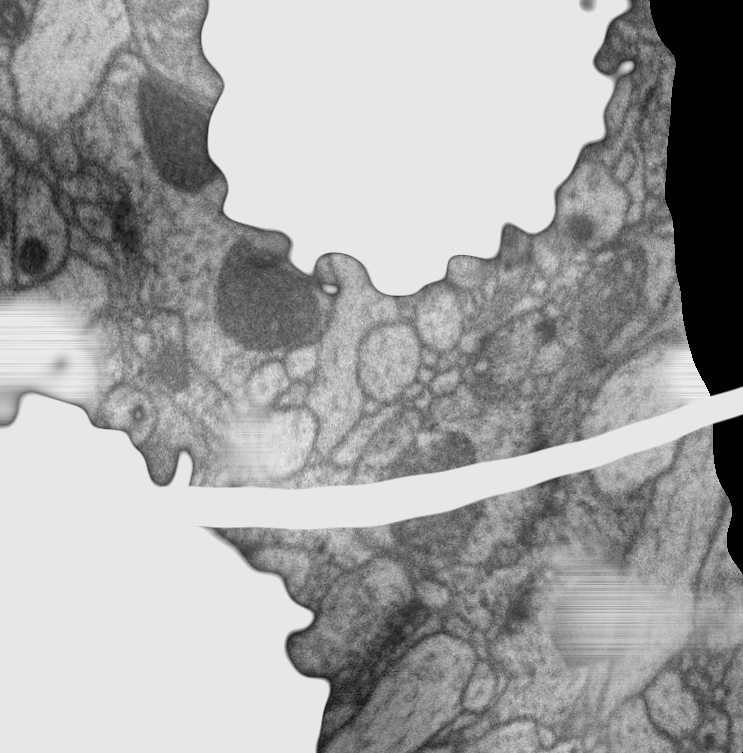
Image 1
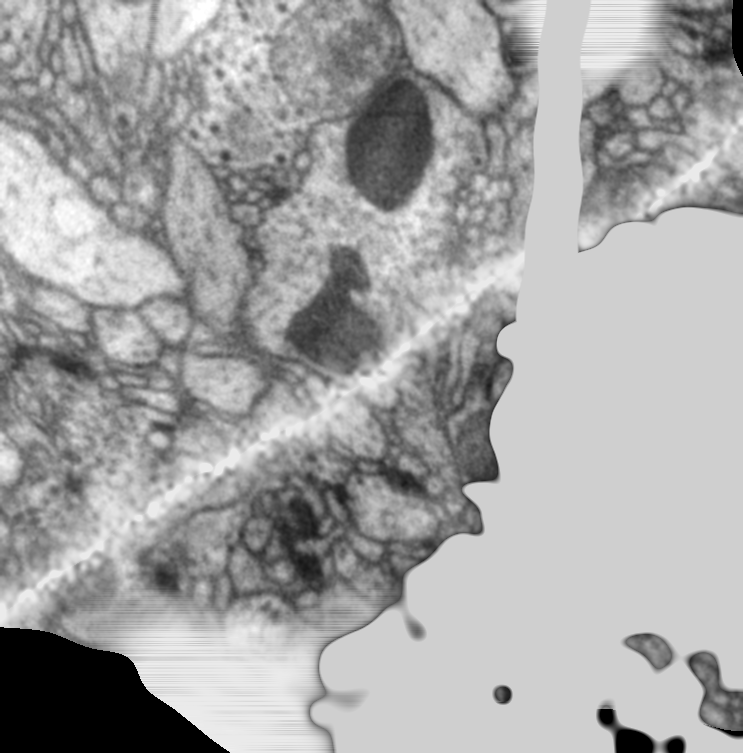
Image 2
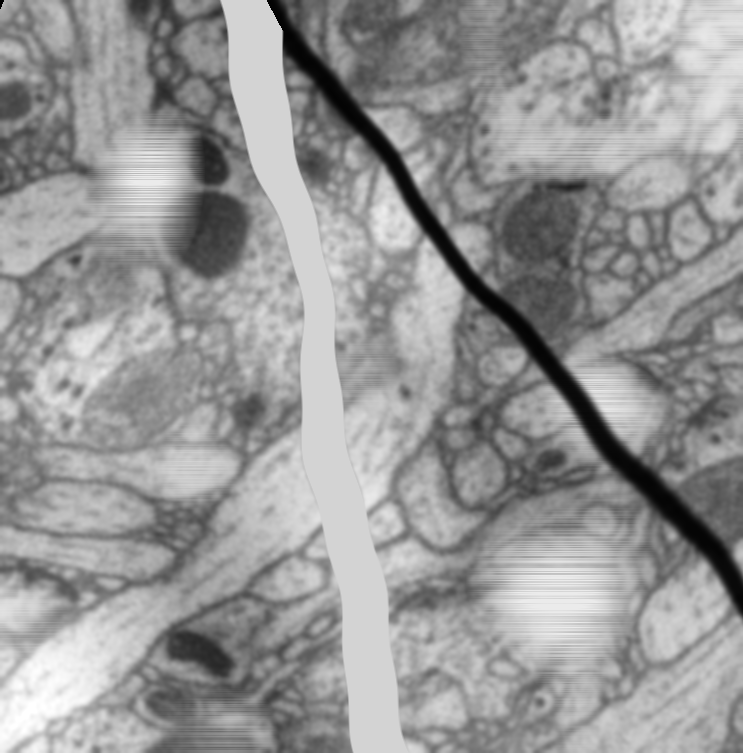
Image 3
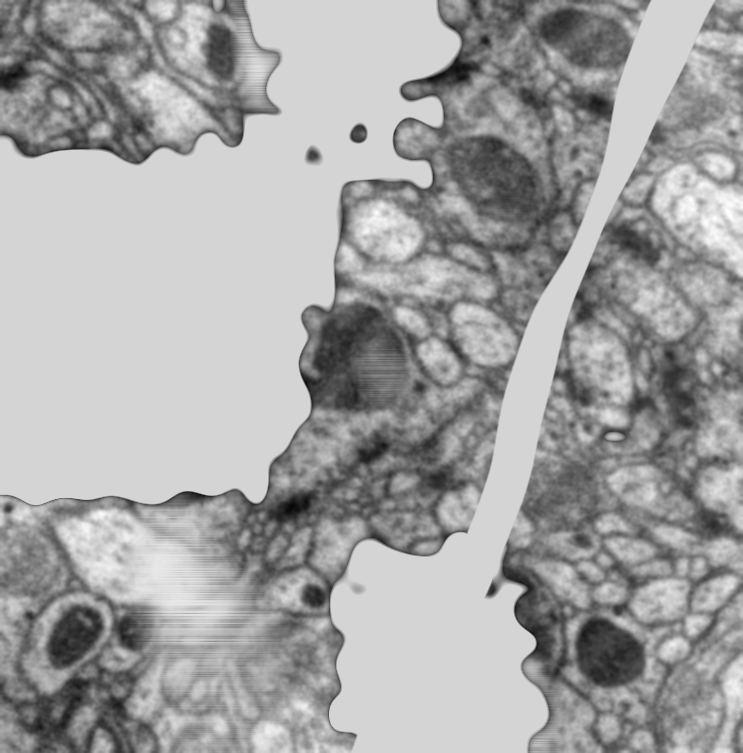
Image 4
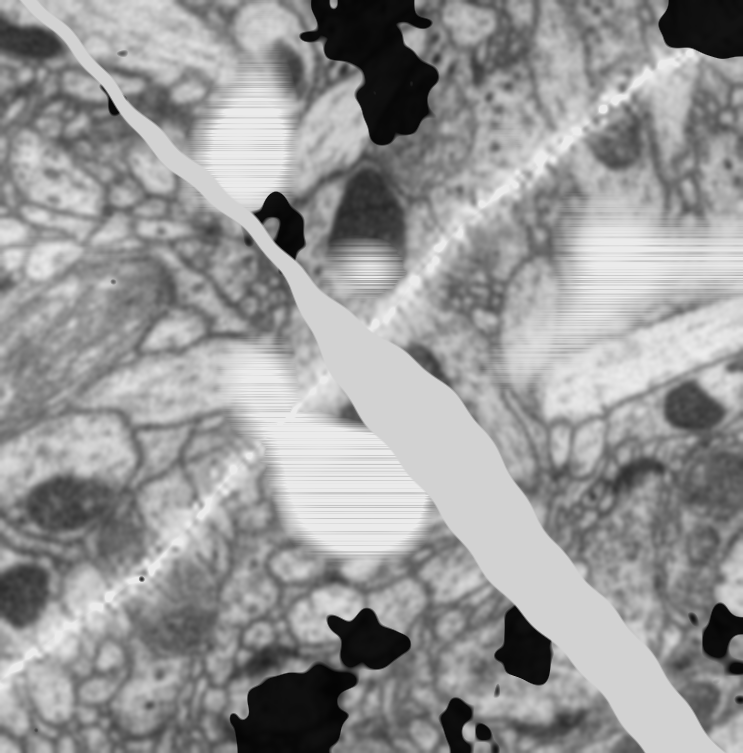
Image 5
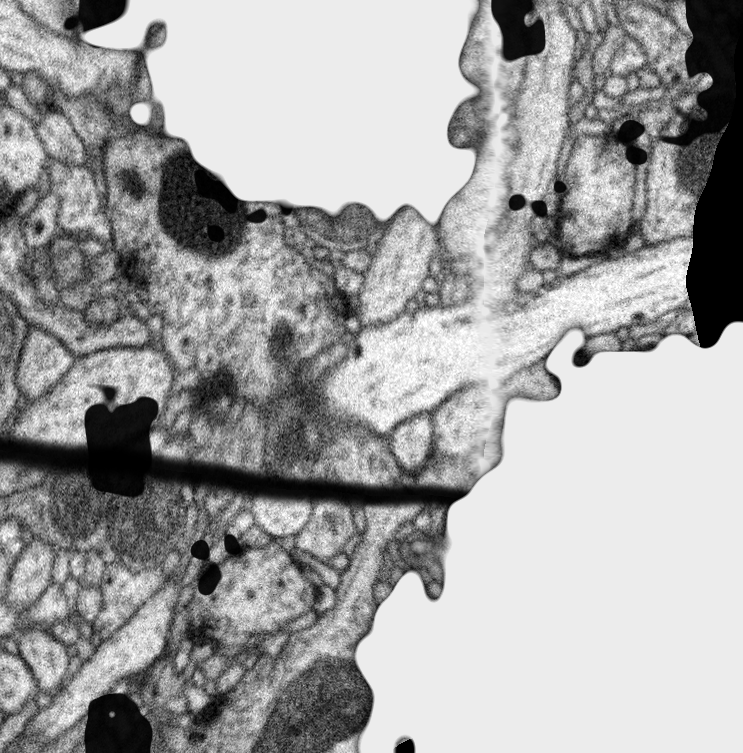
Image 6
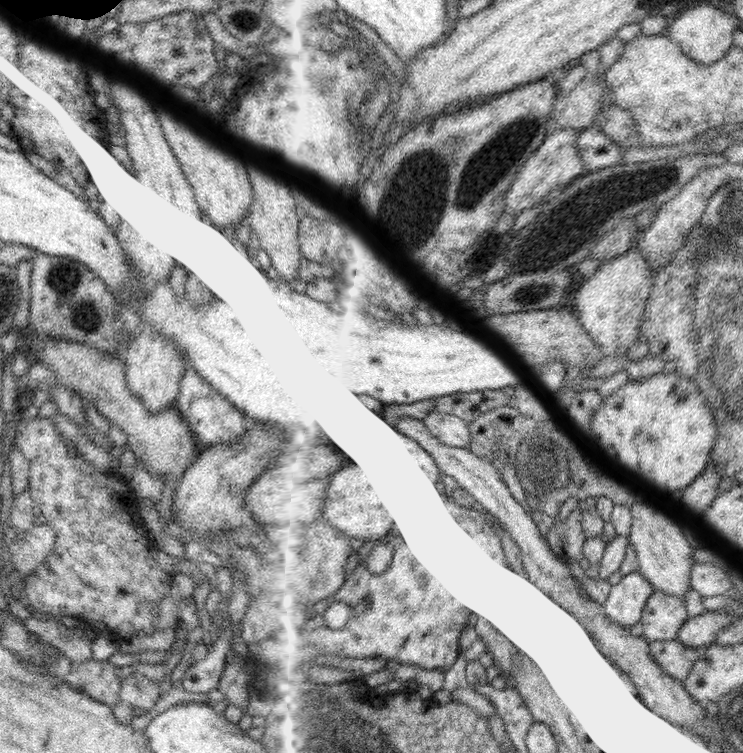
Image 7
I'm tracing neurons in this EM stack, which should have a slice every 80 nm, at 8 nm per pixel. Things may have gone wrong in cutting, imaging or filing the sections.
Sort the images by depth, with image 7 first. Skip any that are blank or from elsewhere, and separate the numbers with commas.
7, 3, 6, 5, 2, 4, 1

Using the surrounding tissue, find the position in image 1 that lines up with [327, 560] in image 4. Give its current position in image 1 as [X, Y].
[71, 275]

